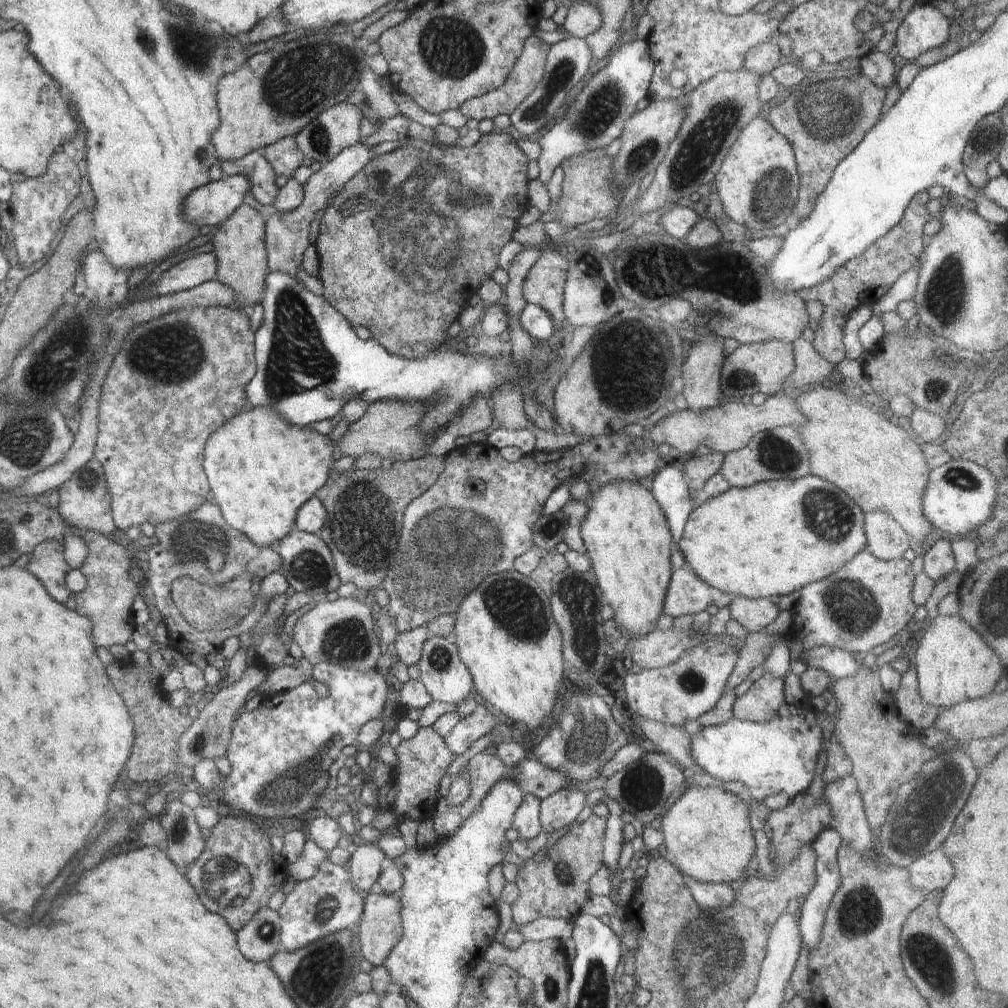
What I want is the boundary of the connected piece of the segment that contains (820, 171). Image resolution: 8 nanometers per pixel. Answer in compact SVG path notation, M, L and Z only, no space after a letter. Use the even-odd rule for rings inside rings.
M856 71L840 77L840 82L836 80L836 86L828 79L804 90L795 89L781 103L771 103L768 120L782 136L790 140L796 154L799 194L791 221L804 222L812 214L816 198L830 182L836 165L862 142L866 133L880 120L884 99L885 90Z

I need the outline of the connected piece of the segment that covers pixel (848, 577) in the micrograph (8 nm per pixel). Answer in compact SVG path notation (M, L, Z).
M862 550L852 558L840 572L811 582L801 588L800 597L792 609L792 638L800 640L803 650L812 650L820 646L840 648L865 656L872 648L888 643L891 637L899 636L914 616L917 606L912 601L915 574L912 564L906 558L900 557L885 561L876 558L869 551Z

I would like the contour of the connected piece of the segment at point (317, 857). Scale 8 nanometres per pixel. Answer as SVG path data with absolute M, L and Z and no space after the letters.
M308 839L305 842L302 854L289 864L290 879L292 884L304 882L314 878L320 864L328 858L328 853L322 850L316 842Z

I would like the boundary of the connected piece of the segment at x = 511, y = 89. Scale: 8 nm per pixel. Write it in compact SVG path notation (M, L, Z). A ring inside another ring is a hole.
M535 35L528 36L524 41L524 48L522 54L518 57L515 62L514 68L512 69L511 75L508 76L508 80L504 82L500 88L491 90L484 94L484 96L472 97L466 100L460 108L457 108L464 114L469 120L470 118L480 122L485 118L494 118L498 114L508 114L510 116L516 106L520 104L540 84L542 80L542 74L544 74L544 66L546 66L548 51L551 45L542 42L540 38L536 38Z

